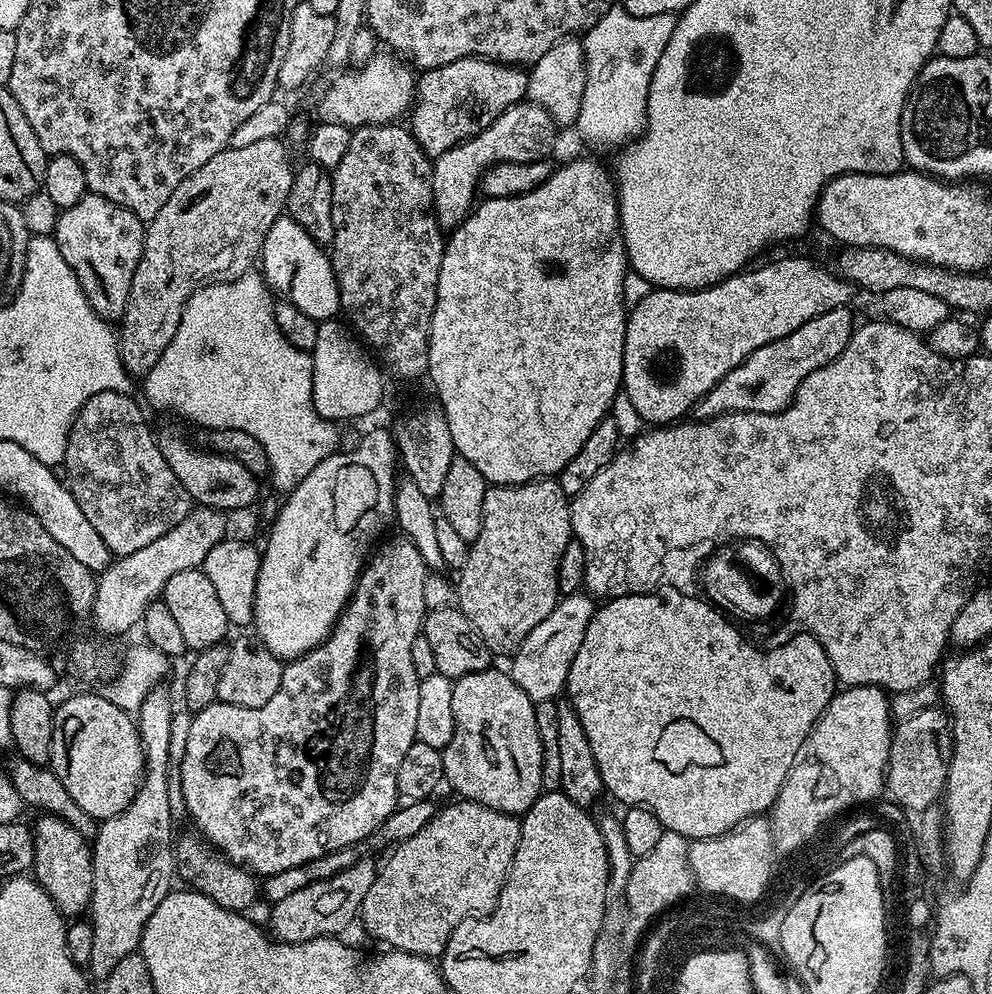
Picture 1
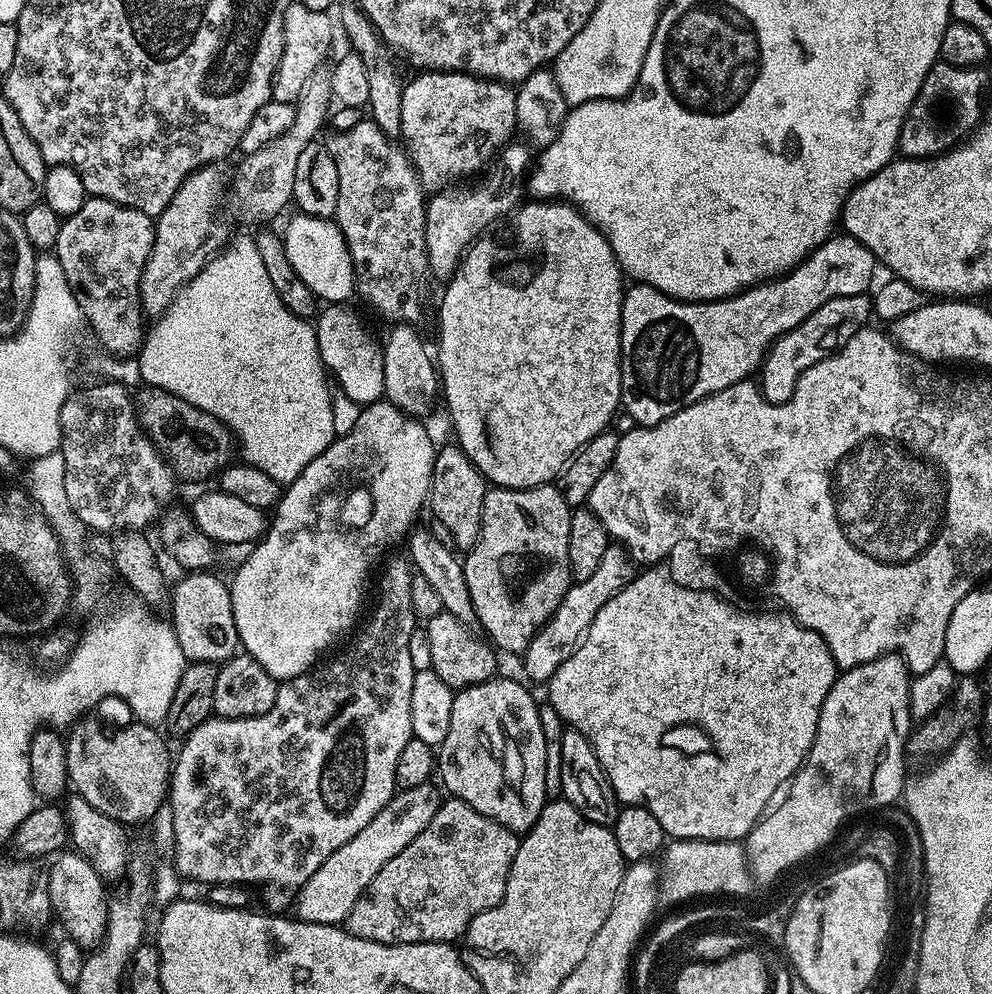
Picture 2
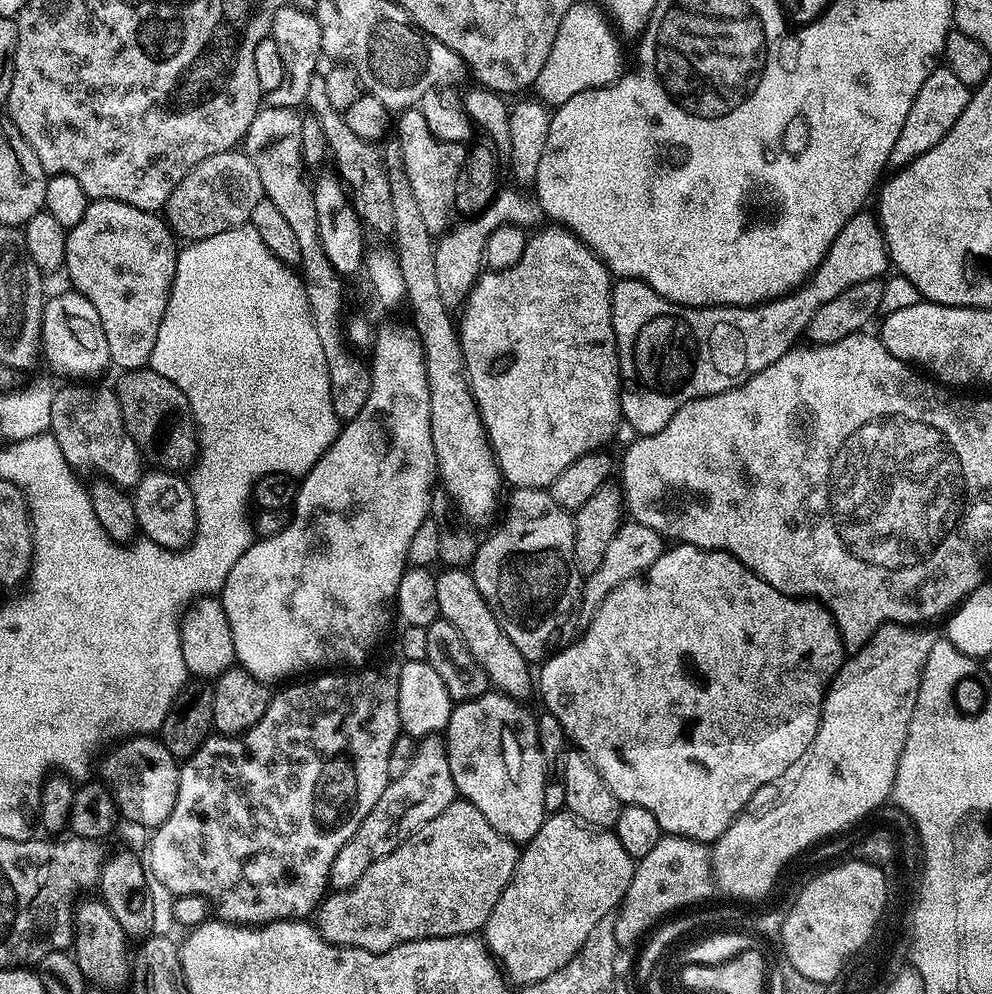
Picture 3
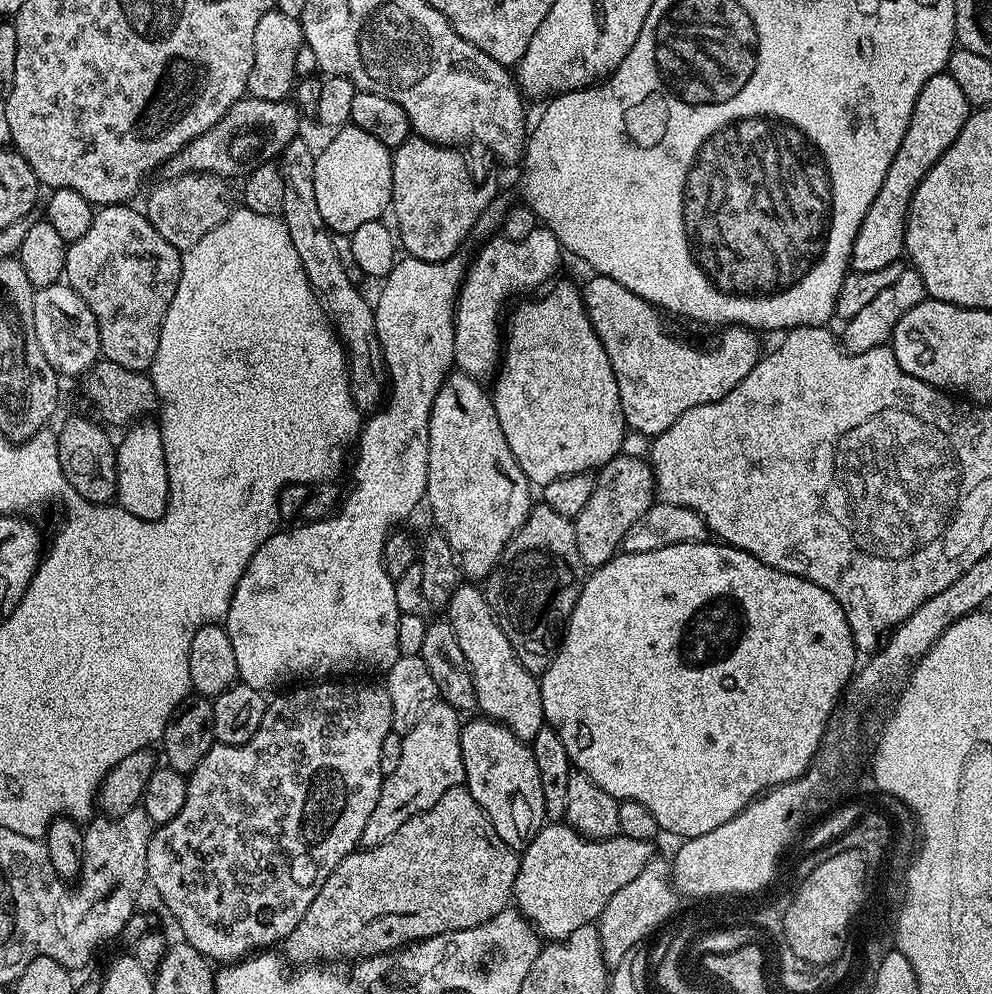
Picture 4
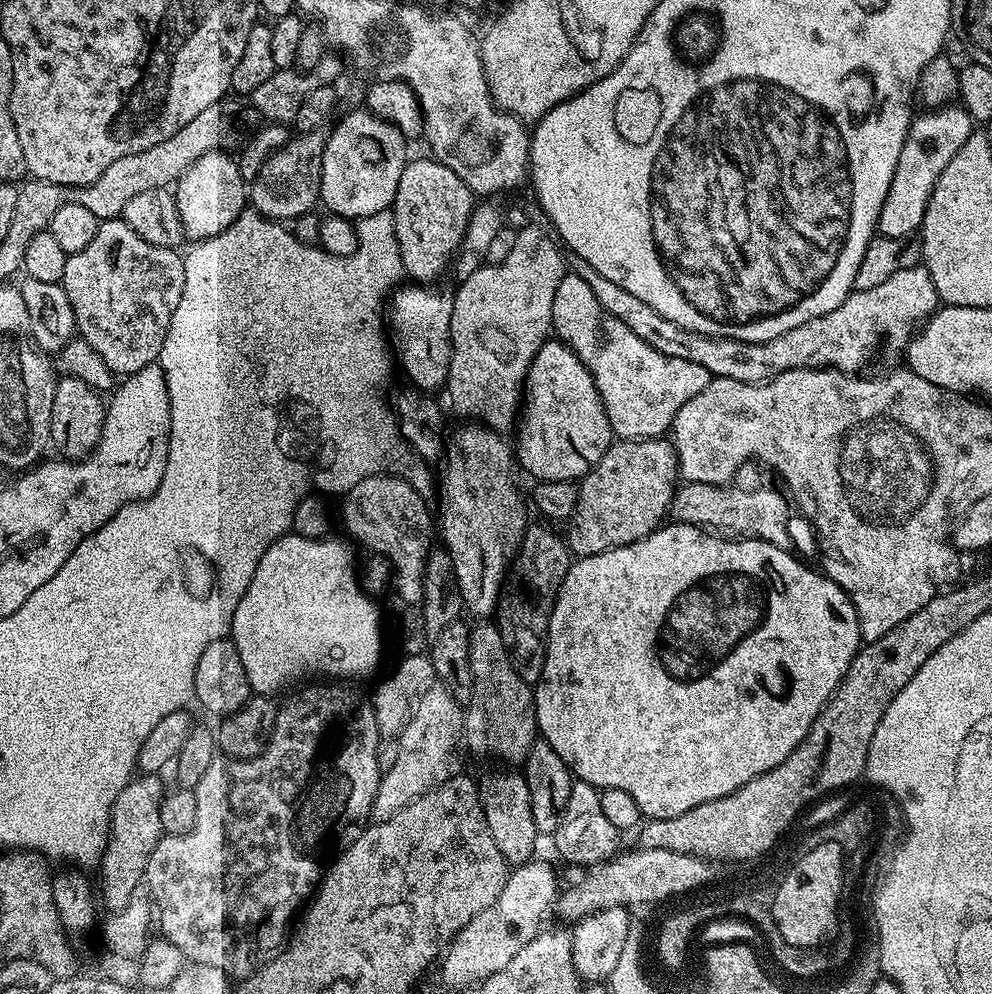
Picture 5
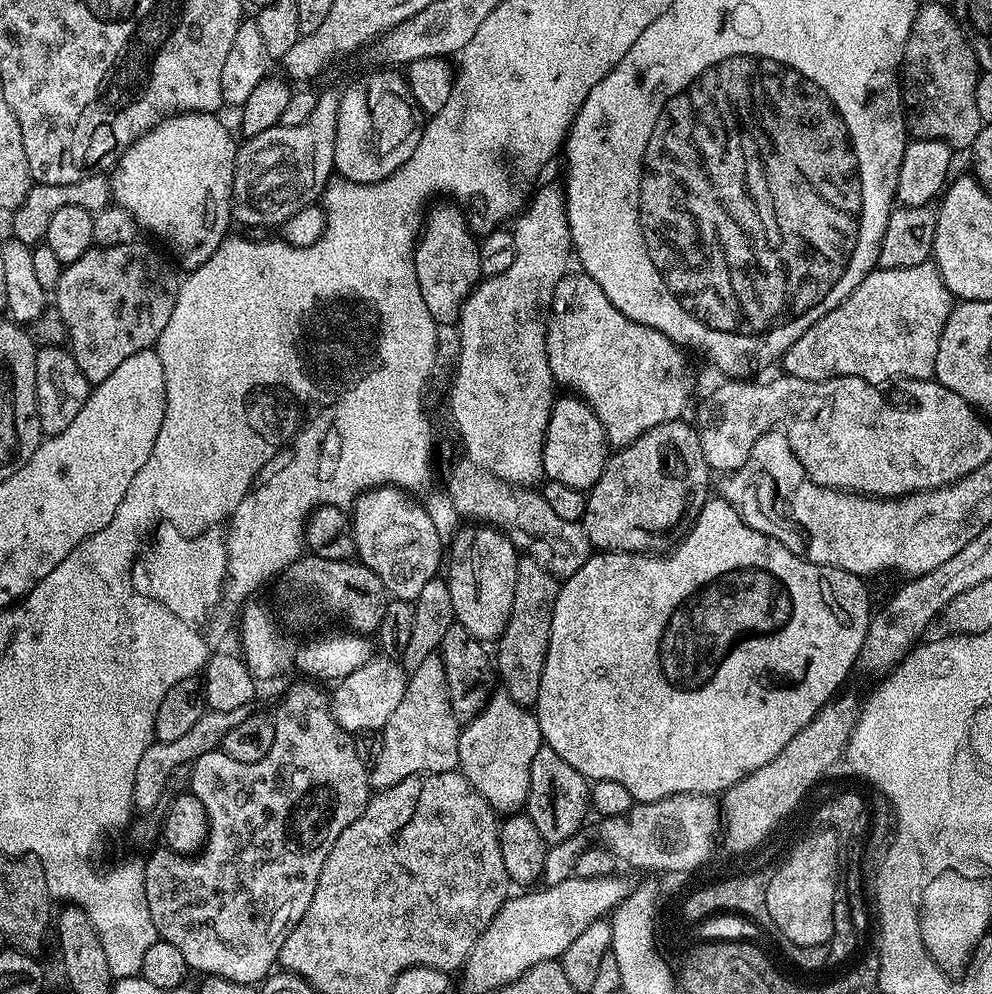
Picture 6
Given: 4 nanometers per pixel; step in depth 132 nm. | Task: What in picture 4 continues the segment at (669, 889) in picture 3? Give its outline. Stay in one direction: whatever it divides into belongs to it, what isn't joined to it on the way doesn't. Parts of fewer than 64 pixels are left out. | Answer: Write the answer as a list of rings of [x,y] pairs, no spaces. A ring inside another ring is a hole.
[[[652,864],[644,867],[638,878],[626,882],[610,902],[606,902],[606,910],[602,910],[598,927],[600,930],[600,941],[602,942],[602,958],[608,964],[609,969],[615,970],[625,963],[624,960],[632,952],[635,944],[640,944],[652,931],[659,929],[660,918],[667,915],[672,907],[672,893],[667,884],[667,873],[664,865]]]

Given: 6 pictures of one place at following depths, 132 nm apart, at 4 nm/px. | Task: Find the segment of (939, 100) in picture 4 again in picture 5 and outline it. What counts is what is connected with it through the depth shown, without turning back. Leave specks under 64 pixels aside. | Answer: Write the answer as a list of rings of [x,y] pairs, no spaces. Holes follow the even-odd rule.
[[[963,106],[933,107],[917,115],[906,134],[906,142],[902,142],[902,154],[898,154],[898,166],[894,170],[894,182],[890,182],[890,190],[886,194],[886,202],[882,202],[882,210],[876,223],[879,235],[890,240],[906,240],[919,233],[924,222],[926,206],[930,202],[930,194],[938,182],[938,174],[950,166],[950,158],[962,150],[962,142],[970,138],[974,131],[974,121]]]

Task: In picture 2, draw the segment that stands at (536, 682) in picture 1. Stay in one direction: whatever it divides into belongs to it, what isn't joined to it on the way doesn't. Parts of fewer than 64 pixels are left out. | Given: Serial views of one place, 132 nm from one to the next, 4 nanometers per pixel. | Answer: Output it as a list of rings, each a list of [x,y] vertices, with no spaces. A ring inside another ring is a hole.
[[[620,542],[609,543],[606,554],[602,554],[602,563],[598,570],[594,570],[594,575],[585,580],[577,580],[572,587],[568,589],[566,598],[554,610],[552,617],[537,632],[536,637],[528,643],[528,648],[522,653],[524,660],[524,672],[532,680],[541,680],[547,682],[551,680],[552,675],[570,658],[577,650],[577,645],[584,639],[590,622],[594,622],[594,614],[610,602],[626,585],[634,575],[633,557],[629,549]]]

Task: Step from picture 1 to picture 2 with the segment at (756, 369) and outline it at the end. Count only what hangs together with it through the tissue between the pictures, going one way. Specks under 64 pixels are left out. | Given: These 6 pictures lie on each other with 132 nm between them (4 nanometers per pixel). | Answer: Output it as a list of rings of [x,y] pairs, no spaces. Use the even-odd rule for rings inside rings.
[[[867,295],[839,296],[830,298],[830,302],[822,302],[810,318],[806,318],[794,330],[782,334],[768,349],[759,369],[758,387],[771,404],[785,404],[794,394],[796,383],[802,373],[810,366],[822,362],[828,356],[833,356],[837,350],[858,330],[865,327],[873,319],[872,301]]]

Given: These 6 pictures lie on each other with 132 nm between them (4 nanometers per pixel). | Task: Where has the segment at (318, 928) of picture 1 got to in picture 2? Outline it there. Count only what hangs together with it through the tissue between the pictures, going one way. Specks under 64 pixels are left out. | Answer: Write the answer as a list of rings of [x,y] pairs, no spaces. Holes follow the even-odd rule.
[[[435,783],[399,789],[390,802],[378,810],[374,819],[366,822],[366,826],[362,826],[362,830],[350,838],[350,842],[338,846],[338,850],[334,850],[334,854],[330,854],[330,858],[326,858],[326,862],[322,862],[322,866],[310,874],[294,901],[295,915],[311,924],[343,925],[354,902],[358,902],[370,882],[374,882],[374,874],[378,874],[378,870],[382,870],[382,866],[386,866],[394,854],[402,854],[402,850],[406,850],[406,846],[410,846],[410,842],[414,842],[414,838],[426,830],[441,803],[442,792]]]

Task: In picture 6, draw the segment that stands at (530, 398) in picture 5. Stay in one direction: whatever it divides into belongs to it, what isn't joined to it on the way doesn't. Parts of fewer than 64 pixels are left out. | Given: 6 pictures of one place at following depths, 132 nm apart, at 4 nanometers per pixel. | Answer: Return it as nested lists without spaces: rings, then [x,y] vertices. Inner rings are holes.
[[[575,395],[565,400],[557,399],[552,405],[550,422],[544,435],[544,476],[548,480],[566,482],[581,490],[591,490],[602,478],[602,470],[608,465],[610,445],[604,428],[591,408]]]

